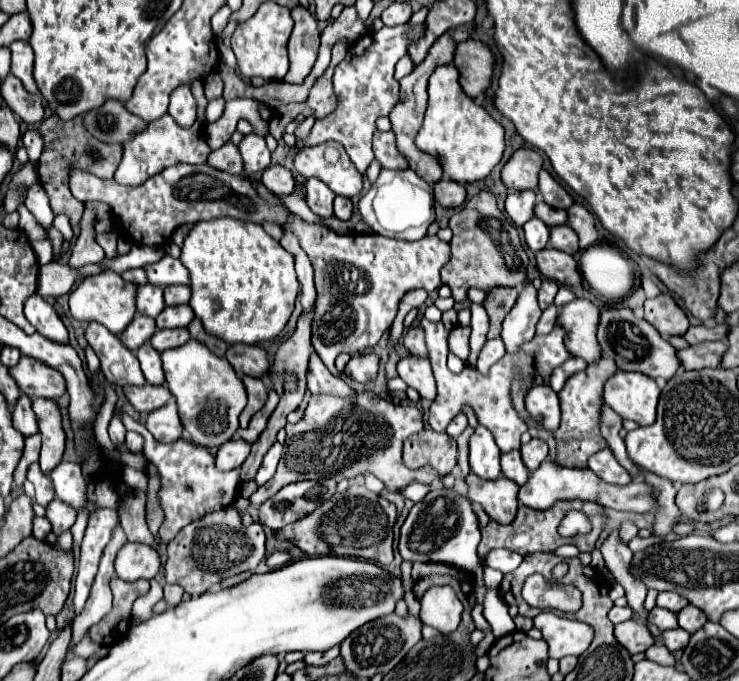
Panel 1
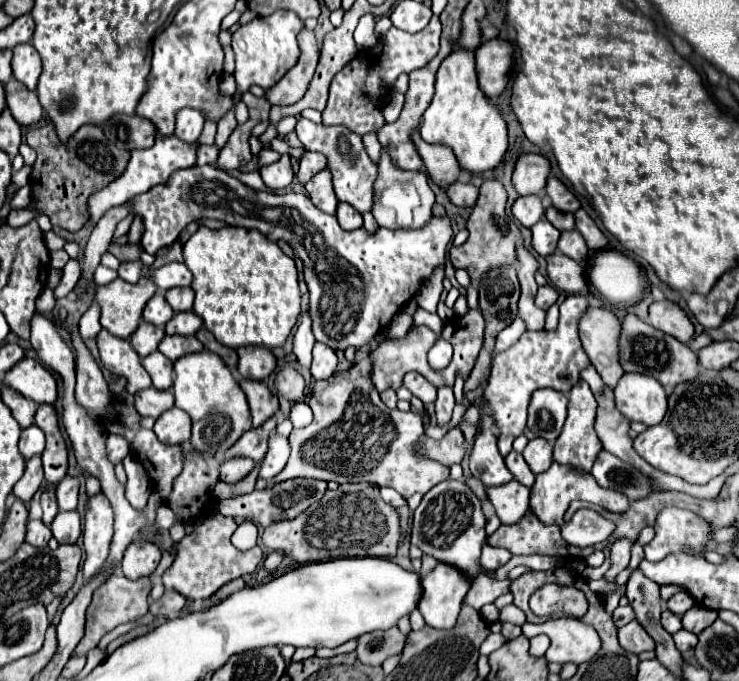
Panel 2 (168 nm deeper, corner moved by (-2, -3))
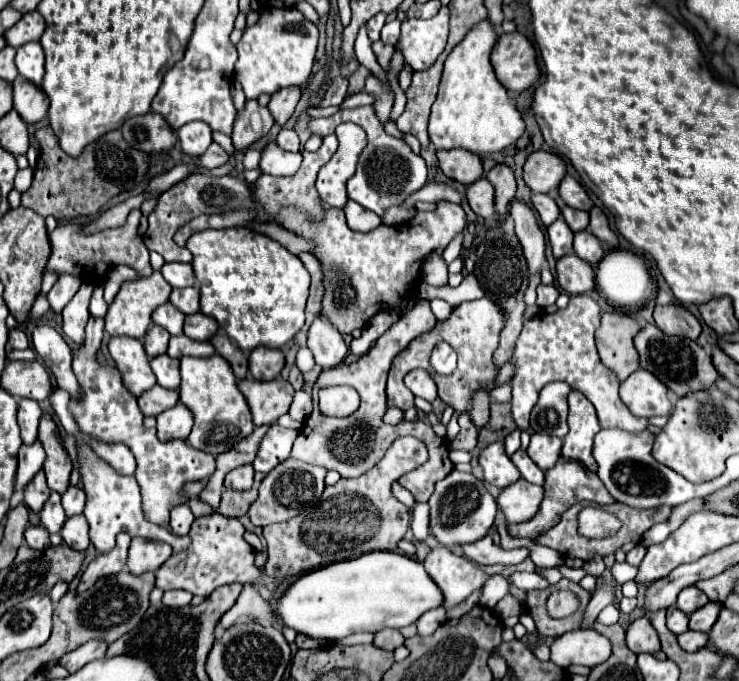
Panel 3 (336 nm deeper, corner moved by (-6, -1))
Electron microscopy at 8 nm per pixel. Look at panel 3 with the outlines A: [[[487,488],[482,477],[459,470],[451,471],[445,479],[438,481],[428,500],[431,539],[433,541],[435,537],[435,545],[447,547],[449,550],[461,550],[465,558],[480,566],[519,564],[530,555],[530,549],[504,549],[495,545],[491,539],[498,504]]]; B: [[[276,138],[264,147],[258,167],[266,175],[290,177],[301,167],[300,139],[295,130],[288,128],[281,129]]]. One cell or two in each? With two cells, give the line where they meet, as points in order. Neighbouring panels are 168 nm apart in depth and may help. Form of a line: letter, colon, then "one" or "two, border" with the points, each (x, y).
A: two, border (490, 533), (475, 542), (465, 544), (461, 549)
B: two, border (274, 140), (278, 146), (285, 150), (299, 152)

